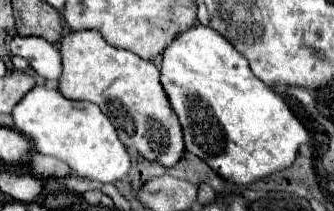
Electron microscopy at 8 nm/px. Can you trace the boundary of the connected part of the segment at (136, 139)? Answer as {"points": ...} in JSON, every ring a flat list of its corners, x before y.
{"points":[[72,31,60,41,60,53,62,53,62,77,60,77,60,93,74,101,90,101,98,103,98,107,112,119,114,125,118,125,118,137,120,141,130,149,134,147,144,159,152,163,160,163,164,167,174,167,184,155,184,133,180,127,180,121,176,119,176,113,172,111,172,105,168,103,168,95,160,83,158,67,152,61,144,61,132,51,116,49,112,47,98,31]]}

